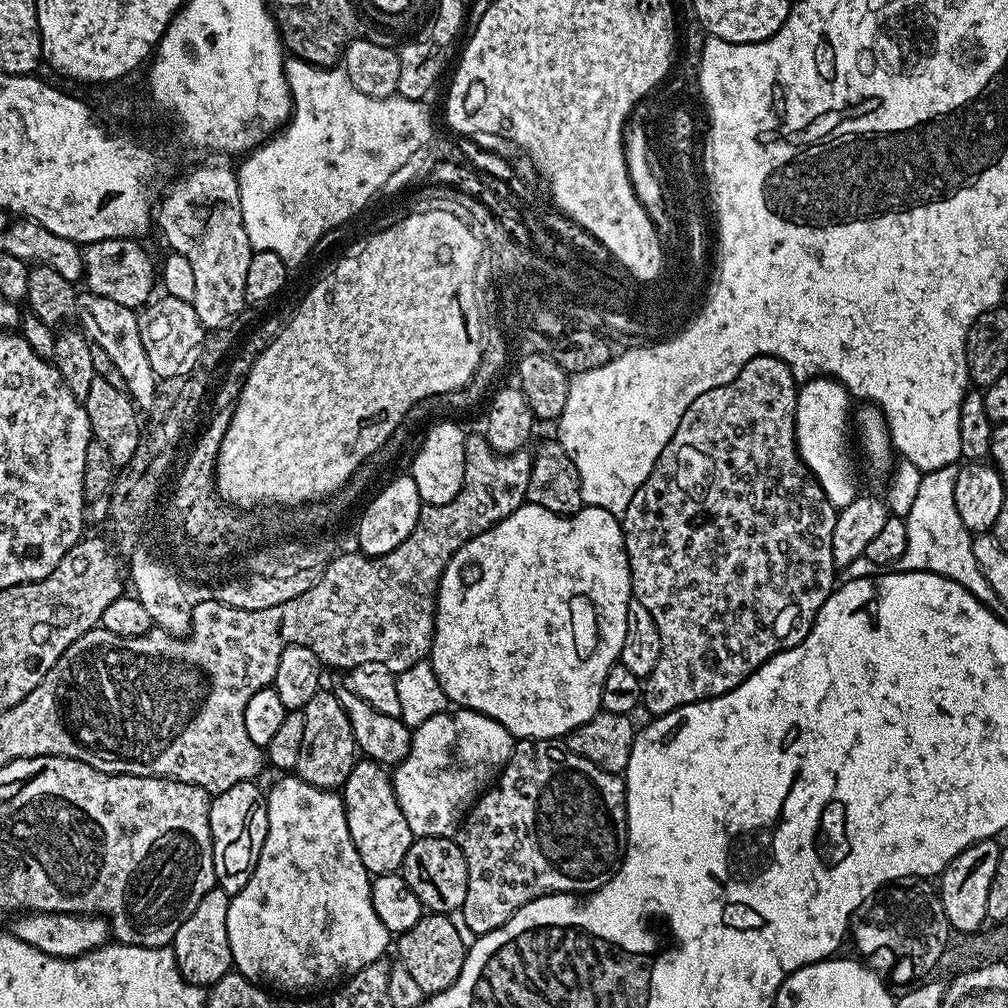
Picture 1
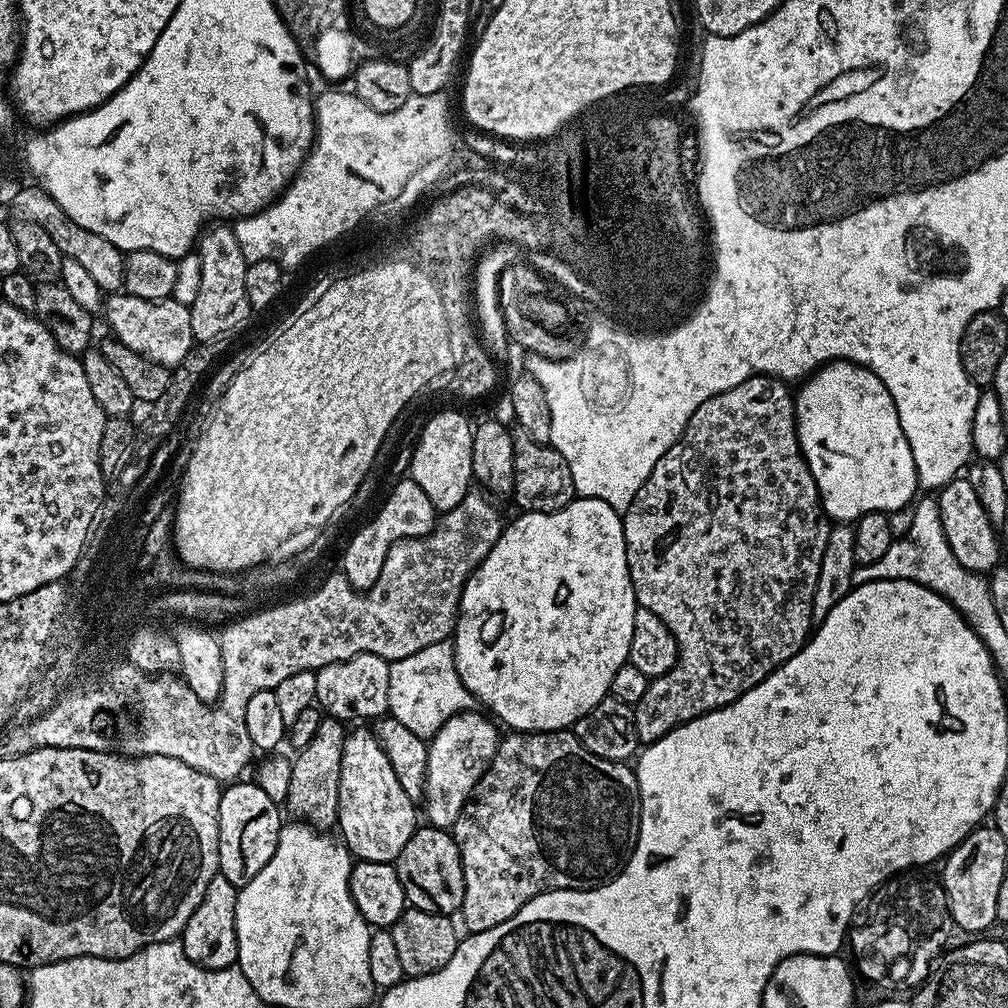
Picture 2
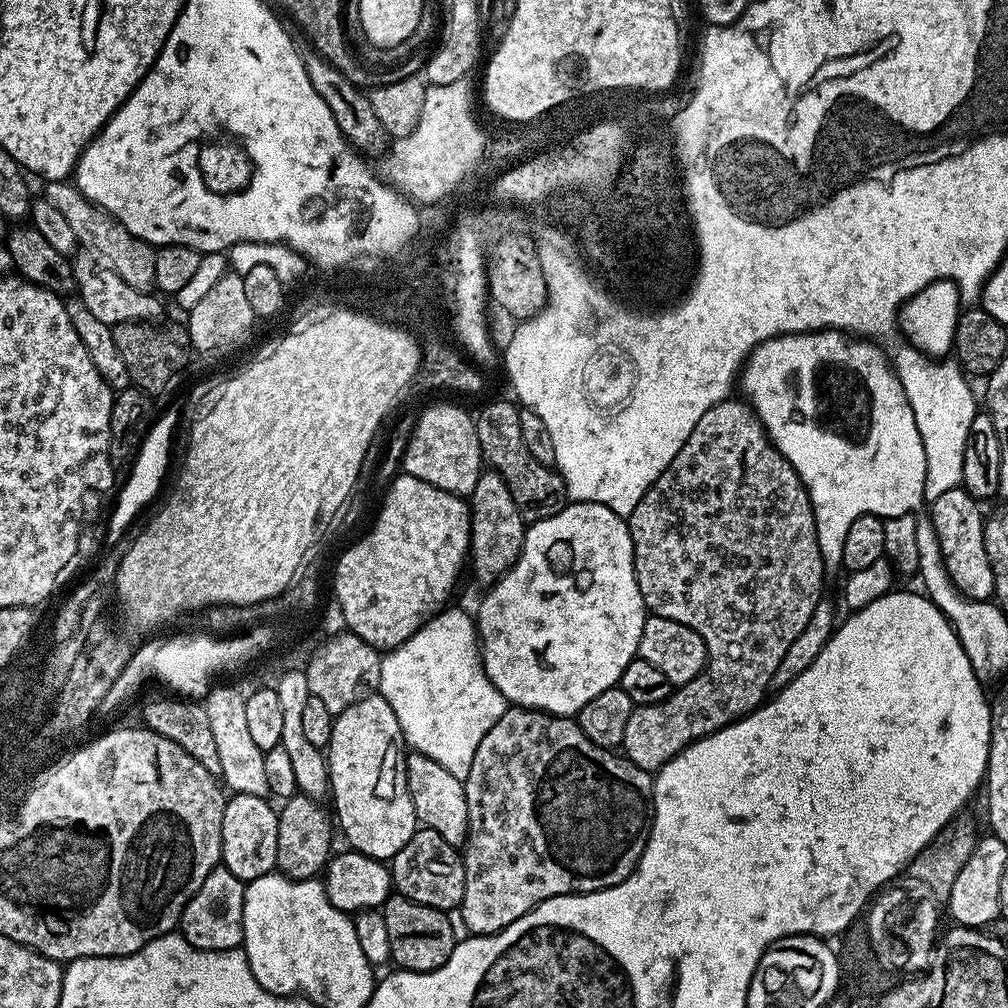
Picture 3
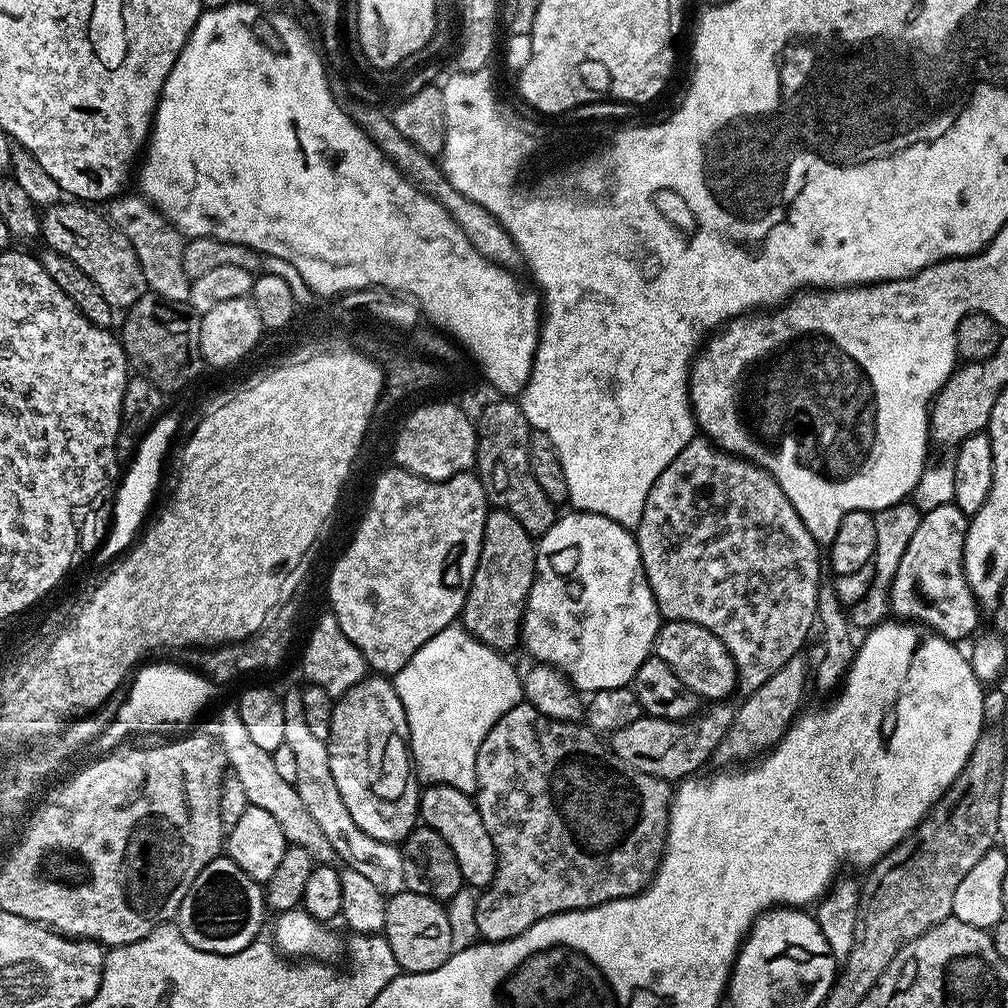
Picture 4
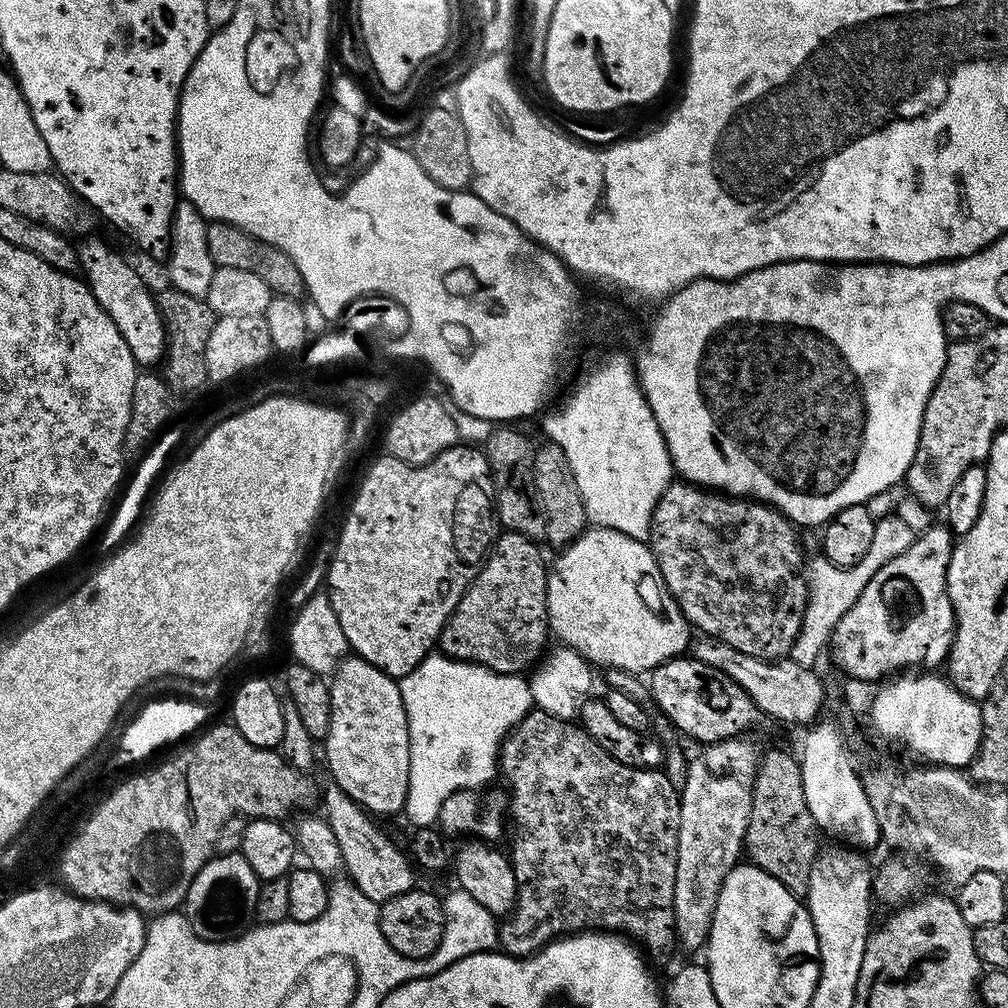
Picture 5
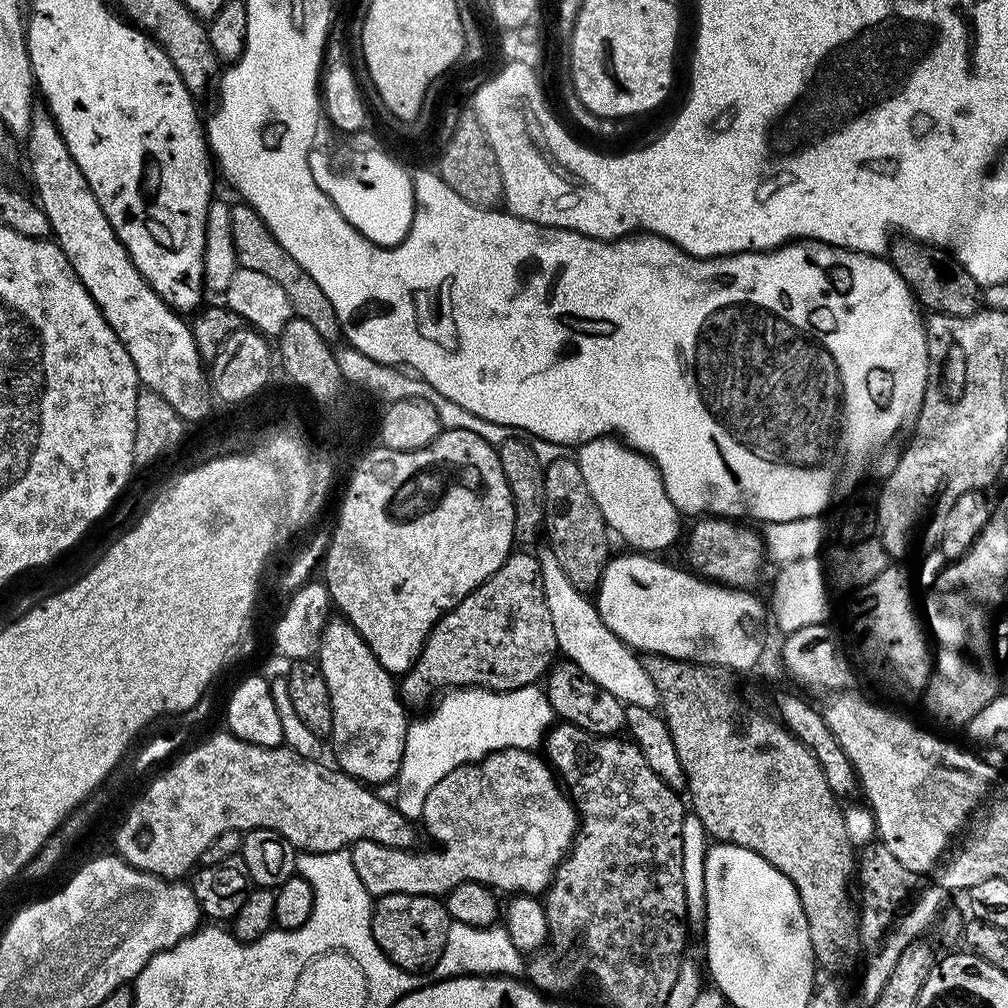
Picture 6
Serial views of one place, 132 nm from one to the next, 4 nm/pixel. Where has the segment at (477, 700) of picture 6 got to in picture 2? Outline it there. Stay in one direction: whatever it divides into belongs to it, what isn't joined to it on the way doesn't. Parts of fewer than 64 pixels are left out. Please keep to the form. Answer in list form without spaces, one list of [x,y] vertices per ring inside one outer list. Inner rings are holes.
[[[448,640],[434,642],[418,654],[410,654],[410,658],[391,661],[390,670],[390,702],[388,711],[402,726],[414,730],[414,734],[431,738],[452,716],[469,711],[473,707],[474,698],[466,686],[462,686],[462,678],[458,678],[458,670],[454,666],[454,650]]]

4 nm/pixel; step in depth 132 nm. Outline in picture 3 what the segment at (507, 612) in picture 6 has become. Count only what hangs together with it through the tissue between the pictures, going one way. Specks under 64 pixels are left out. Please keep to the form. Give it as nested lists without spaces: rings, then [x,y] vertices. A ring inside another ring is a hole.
[[[481,471],[477,485],[470,495],[472,510],[472,546],[470,549],[470,572],[483,586],[491,586],[504,573],[510,571],[519,558],[524,545],[526,521],[514,502],[514,494],[510,494],[510,486],[496,472]]]

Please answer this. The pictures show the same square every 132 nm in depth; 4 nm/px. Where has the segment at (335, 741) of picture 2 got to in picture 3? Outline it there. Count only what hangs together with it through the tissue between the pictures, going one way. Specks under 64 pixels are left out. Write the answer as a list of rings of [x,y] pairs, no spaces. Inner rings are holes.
[[[295,794],[283,801],[278,812],[278,854],[276,855],[276,868],[283,875],[288,876],[292,880],[315,880],[328,867],[330,857],[333,855],[332,848],[332,828],[334,832],[334,820],[323,807],[321,801],[314,800],[310,796],[303,794]]]

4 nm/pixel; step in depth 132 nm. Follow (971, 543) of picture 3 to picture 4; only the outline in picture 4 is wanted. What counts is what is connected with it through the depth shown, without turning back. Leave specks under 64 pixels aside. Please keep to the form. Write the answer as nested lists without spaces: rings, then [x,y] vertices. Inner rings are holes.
[[[954,502],[946,506],[934,506],[934,510],[923,513],[914,538],[910,538],[910,546],[906,548],[906,554],[902,554],[902,563],[898,566],[898,574],[894,574],[894,586],[890,590],[893,613],[901,612],[896,614],[922,624],[925,628],[930,628],[939,636],[945,636],[947,640],[953,642],[961,642],[960,640],[966,639],[967,636],[975,637],[980,628],[978,627],[980,616],[982,617],[982,609],[977,604],[964,573],[964,543],[969,519],[970,517]]]

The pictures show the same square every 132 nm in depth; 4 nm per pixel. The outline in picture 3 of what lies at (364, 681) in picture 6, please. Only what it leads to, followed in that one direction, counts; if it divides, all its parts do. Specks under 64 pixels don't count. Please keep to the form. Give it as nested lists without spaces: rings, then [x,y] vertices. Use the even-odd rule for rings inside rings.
[[[373,694],[354,702],[354,706],[346,706],[346,710],[335,713],[326,759],[330,800],[336,803],[334,820],[339,831],[341,828],[348,839],[347,847],[375,860],[391,861],[410,842],[411,836],[418,829],[418,821],[406,778],[406,745],[402,726],[390,702],[386,702],[384,696]]]

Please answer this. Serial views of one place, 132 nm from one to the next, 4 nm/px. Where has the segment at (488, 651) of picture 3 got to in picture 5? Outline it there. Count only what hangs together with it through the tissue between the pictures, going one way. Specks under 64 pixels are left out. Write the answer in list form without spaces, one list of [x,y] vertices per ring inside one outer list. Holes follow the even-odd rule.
[[[592,526],[557,556],[548,573],[548,627],[561,645],[575,648],[593,665],[608,664],[609,669],[633,674],[651,673],[662,662],[689,651],[693,629],[664,584],[658,562],[645,541]]]

